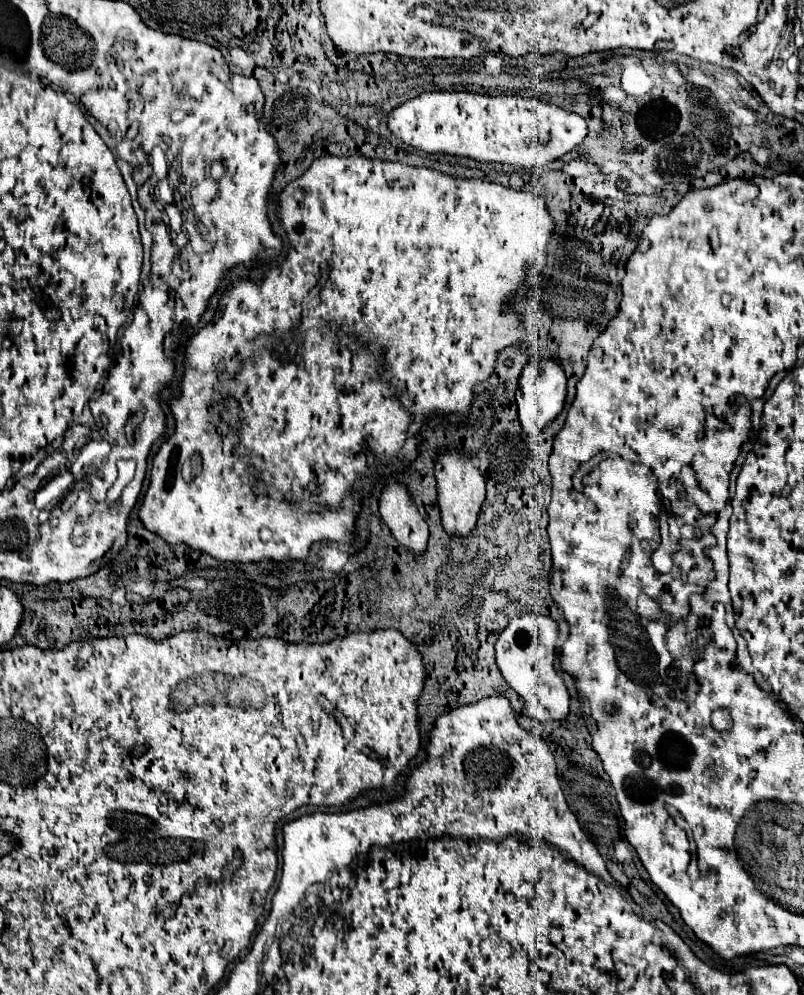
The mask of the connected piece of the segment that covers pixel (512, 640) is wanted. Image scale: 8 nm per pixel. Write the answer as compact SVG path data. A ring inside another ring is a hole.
M528 613L528 615L512 619L496 641L498 669L502 671L508 685L526 701L528 715L538 721L564 719L570 711L570 693L564 685L564 679L554 667L554 659L558 655L556 653L558 635L560 635L558 623L554 619Z

